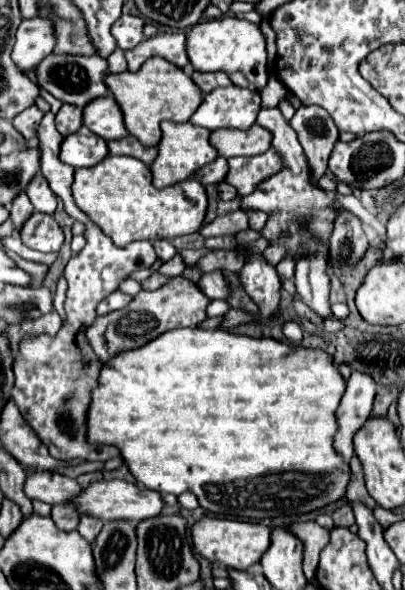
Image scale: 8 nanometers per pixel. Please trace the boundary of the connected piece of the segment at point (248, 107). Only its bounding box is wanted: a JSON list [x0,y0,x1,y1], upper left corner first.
[191,86,261,130]

